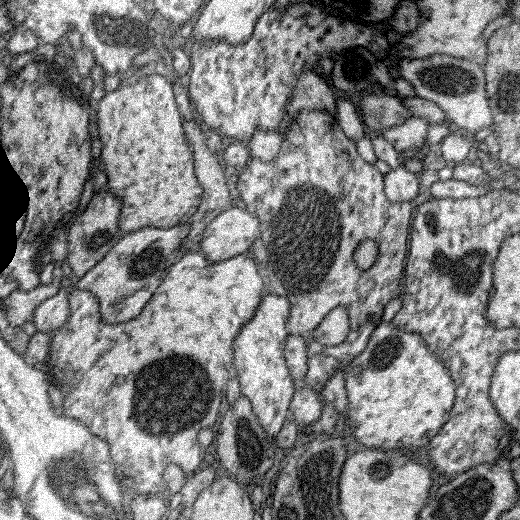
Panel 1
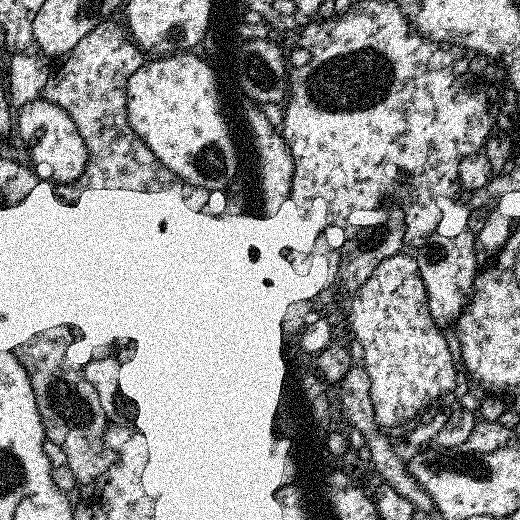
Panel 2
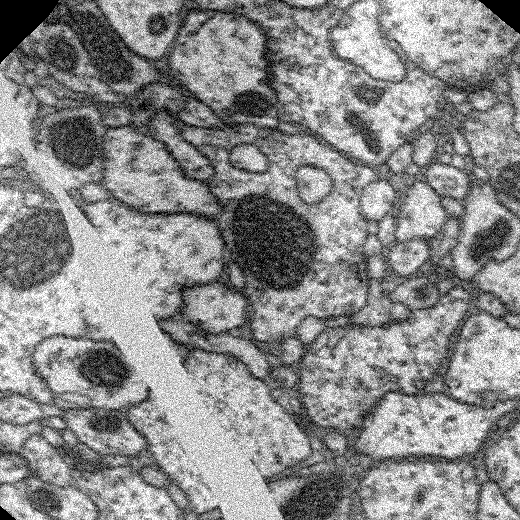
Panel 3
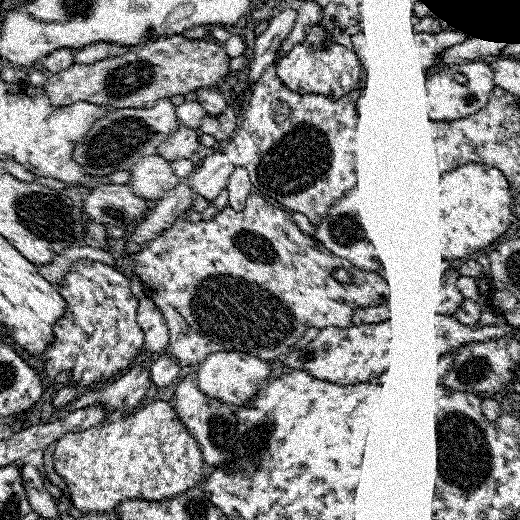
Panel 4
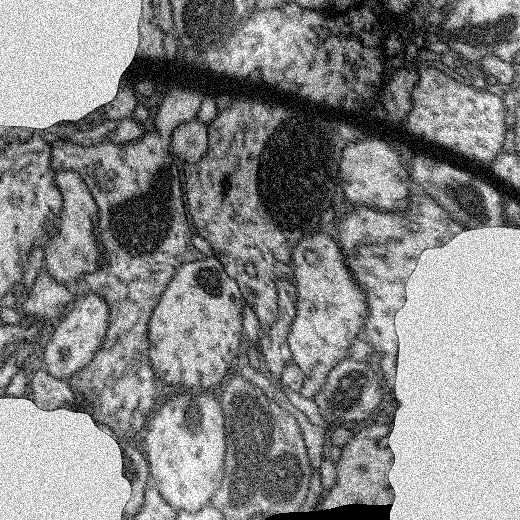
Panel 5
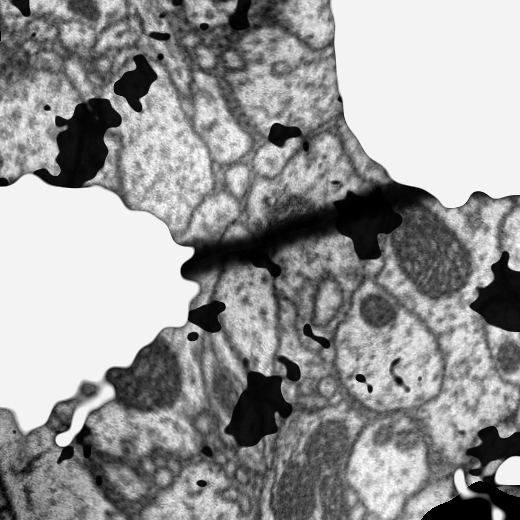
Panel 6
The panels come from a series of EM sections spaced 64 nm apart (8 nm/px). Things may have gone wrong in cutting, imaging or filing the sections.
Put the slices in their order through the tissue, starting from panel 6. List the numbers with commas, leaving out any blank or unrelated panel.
6, 4, 2, 5, 1, 3

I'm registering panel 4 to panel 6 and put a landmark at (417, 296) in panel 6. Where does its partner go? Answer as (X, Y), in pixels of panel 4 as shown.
(326, 184)

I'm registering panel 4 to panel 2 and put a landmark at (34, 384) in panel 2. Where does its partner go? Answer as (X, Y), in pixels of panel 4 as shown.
(154, 52)

